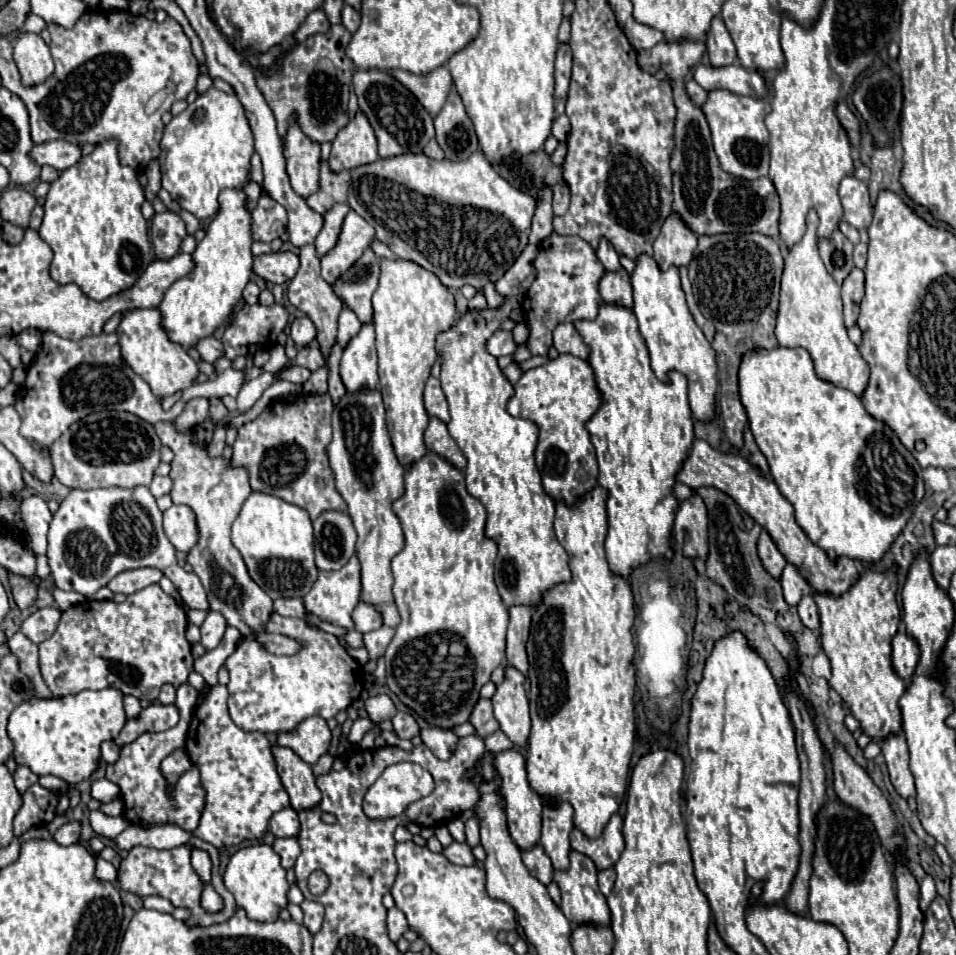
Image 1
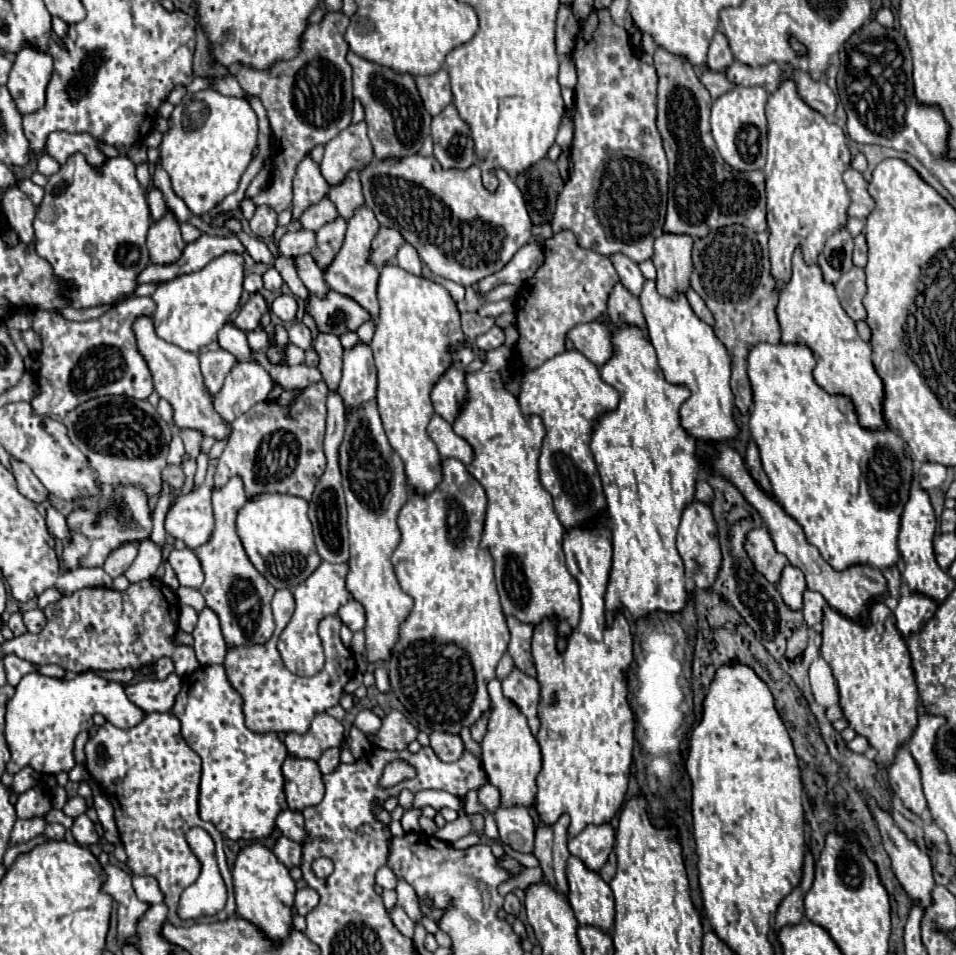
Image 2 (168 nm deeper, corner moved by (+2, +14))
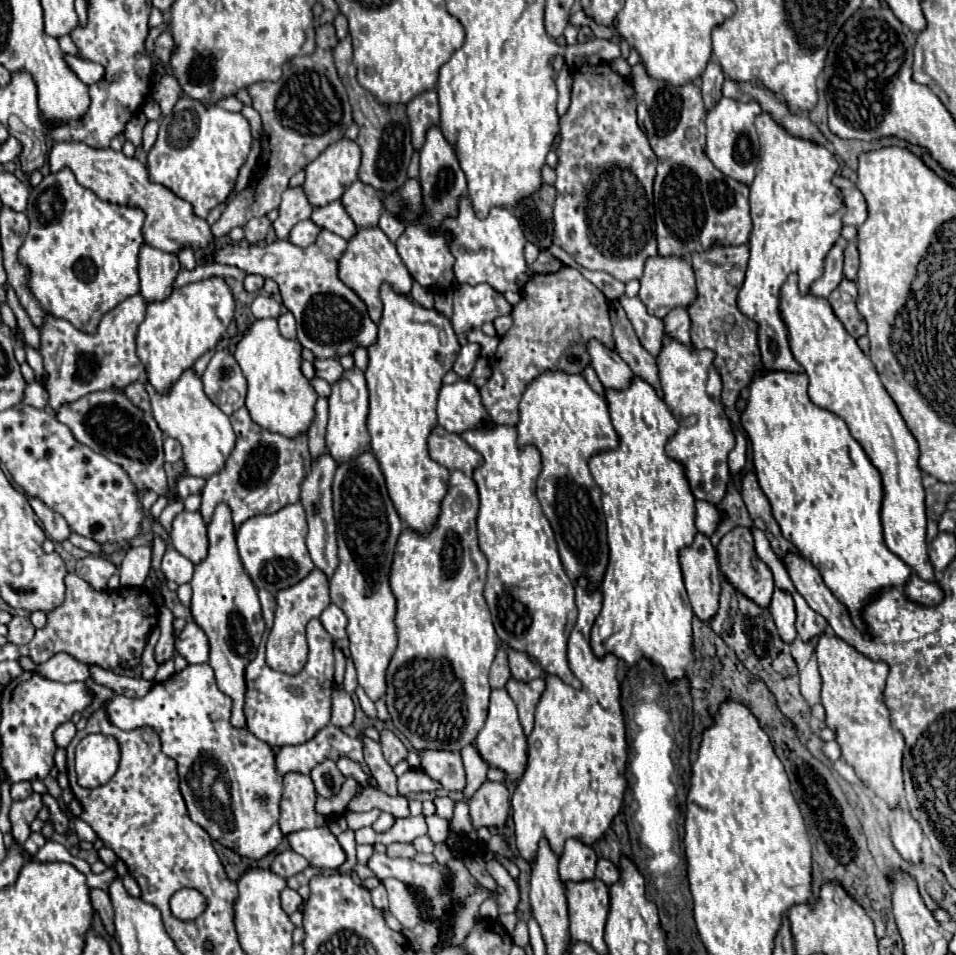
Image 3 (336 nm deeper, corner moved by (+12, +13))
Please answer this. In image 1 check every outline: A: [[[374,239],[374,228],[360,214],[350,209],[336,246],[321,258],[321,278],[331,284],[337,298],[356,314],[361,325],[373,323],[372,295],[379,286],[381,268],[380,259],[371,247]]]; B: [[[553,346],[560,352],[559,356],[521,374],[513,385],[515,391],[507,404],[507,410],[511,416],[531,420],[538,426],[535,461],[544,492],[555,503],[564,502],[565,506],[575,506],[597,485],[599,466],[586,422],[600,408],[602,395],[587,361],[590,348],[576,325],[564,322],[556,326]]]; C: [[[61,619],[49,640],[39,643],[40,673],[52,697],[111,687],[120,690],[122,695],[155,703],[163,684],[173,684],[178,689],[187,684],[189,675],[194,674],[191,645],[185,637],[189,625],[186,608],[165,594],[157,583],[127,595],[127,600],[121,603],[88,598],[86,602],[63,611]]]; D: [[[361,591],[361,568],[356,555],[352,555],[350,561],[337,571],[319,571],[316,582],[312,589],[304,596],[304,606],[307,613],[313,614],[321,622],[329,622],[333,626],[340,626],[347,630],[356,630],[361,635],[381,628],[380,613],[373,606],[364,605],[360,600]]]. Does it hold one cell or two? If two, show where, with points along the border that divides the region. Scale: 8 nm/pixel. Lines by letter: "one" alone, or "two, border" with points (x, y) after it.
A: two, border (370, 247), (351, 266), (331, 285)
B: two, border (560, 354), (569, 353), (586, 361)
C: one
D: two, border (361, 601), (350, 615), (353, 628)

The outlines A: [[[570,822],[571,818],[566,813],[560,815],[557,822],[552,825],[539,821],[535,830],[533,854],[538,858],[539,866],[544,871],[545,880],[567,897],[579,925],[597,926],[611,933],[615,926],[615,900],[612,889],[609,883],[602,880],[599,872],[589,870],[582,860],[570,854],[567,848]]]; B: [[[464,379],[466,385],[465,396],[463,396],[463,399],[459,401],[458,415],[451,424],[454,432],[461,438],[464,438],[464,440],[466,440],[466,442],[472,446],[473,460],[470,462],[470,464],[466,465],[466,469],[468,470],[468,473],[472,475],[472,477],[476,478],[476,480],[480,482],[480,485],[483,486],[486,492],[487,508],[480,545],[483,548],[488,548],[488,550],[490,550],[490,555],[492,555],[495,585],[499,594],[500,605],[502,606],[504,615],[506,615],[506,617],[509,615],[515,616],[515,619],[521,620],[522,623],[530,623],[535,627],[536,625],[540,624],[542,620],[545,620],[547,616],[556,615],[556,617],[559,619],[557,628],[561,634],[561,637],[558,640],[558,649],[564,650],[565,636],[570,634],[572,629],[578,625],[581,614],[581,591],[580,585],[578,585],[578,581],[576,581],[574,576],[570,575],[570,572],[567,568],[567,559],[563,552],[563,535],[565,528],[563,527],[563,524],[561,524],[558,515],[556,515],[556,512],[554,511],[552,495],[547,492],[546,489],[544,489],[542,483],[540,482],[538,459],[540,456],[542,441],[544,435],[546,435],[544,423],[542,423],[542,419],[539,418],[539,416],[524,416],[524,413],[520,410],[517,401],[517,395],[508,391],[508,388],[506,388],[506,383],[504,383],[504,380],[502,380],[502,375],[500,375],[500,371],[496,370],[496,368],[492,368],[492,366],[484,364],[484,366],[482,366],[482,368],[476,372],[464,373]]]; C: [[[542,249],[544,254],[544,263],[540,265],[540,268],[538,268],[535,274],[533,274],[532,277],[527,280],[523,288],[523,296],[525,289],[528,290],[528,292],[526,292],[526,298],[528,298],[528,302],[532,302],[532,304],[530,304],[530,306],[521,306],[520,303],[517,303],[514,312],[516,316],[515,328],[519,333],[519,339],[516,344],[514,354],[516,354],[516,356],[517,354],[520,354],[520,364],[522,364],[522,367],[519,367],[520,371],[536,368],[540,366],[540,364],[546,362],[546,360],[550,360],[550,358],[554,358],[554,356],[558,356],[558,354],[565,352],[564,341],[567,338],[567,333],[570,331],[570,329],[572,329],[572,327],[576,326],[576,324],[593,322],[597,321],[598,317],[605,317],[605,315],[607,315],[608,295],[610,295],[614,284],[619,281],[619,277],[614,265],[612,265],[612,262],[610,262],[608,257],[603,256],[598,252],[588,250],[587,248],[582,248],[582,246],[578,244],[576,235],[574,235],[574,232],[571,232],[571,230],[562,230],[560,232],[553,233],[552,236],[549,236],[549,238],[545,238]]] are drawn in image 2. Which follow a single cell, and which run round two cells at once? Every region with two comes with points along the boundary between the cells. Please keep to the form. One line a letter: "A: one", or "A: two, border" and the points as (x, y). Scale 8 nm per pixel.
A: two, border (571, 855), (566, 860), (565, 866), (566, 895)
B: one
C: one

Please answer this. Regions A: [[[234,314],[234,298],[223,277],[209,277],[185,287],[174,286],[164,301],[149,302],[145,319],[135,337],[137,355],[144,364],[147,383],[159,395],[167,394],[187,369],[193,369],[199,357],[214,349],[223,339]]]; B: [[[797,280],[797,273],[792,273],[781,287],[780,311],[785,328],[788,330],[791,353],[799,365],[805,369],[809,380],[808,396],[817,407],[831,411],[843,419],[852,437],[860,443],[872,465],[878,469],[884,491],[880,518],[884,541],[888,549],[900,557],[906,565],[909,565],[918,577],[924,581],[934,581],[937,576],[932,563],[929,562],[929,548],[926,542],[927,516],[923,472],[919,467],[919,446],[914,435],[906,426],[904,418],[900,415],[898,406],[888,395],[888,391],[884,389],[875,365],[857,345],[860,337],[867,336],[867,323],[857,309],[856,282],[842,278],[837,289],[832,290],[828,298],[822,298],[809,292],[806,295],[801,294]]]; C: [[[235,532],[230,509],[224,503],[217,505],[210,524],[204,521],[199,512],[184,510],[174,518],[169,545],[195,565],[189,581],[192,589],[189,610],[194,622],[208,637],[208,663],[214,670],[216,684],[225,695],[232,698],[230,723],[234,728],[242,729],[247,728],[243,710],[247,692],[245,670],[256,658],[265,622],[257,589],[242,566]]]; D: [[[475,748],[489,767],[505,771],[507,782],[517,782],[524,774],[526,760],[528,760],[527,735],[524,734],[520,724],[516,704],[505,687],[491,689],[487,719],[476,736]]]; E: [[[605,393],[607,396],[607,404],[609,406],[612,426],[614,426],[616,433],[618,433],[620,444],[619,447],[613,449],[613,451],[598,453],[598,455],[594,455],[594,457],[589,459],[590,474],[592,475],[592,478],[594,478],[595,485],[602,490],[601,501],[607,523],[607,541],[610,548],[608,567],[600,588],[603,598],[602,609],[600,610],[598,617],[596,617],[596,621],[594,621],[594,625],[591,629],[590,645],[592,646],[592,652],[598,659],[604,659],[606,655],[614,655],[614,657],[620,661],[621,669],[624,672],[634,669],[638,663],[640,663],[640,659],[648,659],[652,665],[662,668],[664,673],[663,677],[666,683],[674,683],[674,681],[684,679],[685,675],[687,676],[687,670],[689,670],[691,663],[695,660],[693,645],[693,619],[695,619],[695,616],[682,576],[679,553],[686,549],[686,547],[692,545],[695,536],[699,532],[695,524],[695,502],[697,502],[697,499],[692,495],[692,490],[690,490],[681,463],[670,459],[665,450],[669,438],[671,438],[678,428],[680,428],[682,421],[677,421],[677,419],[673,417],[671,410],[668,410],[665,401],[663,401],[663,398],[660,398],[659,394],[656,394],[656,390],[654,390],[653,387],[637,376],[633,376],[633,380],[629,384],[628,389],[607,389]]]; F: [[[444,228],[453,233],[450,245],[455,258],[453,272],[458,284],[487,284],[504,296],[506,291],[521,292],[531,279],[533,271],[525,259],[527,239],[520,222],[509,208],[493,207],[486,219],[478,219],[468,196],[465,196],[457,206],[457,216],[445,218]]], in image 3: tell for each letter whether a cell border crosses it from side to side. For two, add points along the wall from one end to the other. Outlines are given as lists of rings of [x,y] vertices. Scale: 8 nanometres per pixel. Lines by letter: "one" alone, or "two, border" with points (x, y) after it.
A: one
B: two, border (828, 298), (827, 301), (833, 314), (843, 328), (857, 339)
C: two, border (207, 524), (207, 555), (195, 566)
D: one
E: one
F: one

